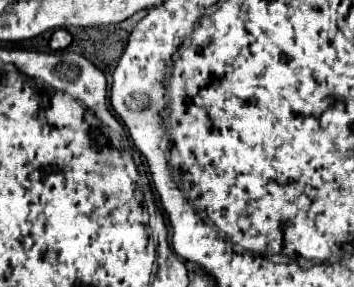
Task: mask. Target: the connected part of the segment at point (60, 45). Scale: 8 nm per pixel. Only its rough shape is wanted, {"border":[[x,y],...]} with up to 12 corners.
{"border":[[67,30],[53,32],[51,50],[65,50],[71,44]]}

